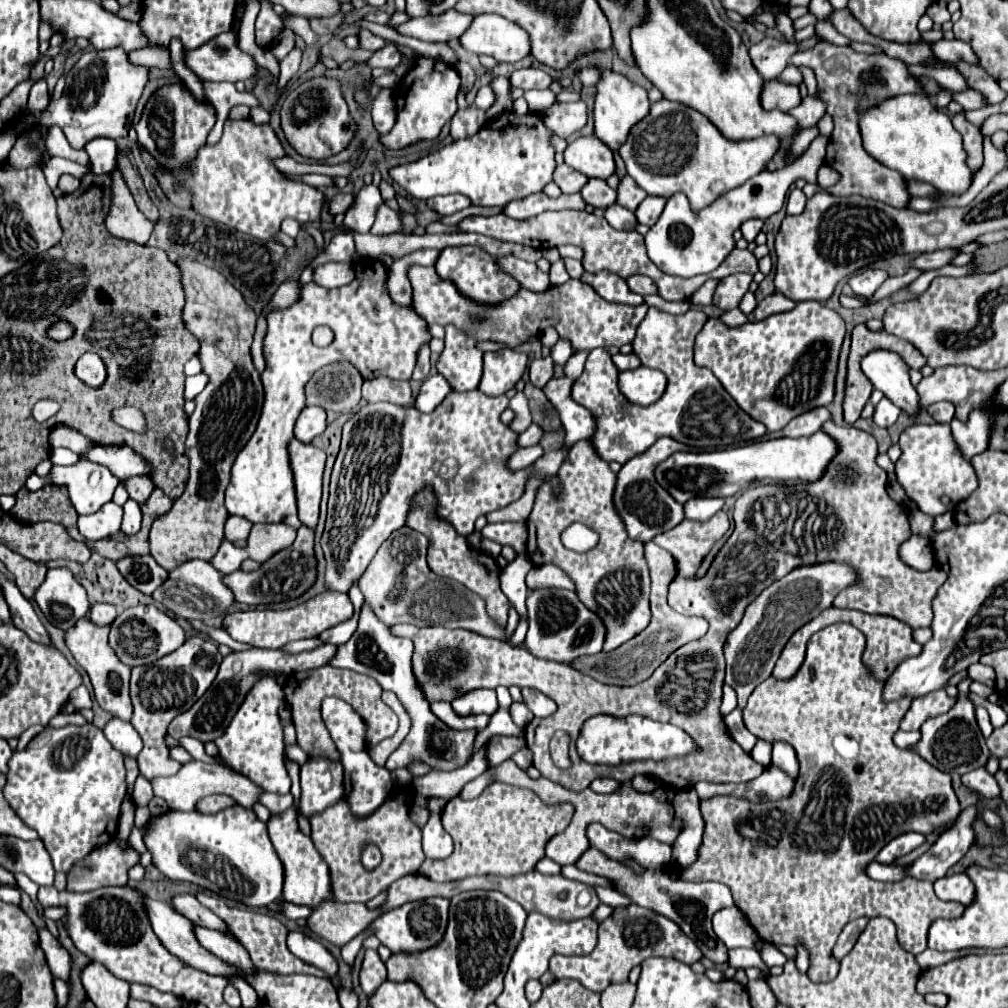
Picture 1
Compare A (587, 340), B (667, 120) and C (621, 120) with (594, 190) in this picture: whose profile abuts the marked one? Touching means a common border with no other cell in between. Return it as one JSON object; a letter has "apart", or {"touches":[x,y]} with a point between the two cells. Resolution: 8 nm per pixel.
{"A":"apart","B":"apart","C":"apart"}

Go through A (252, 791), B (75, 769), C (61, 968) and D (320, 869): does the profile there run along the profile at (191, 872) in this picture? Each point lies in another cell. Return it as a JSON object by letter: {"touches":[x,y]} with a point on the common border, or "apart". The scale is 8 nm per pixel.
{"A":{"touches":[182,810]},"B":"apart","C":"apart","D":{"touches":[277,856]}}

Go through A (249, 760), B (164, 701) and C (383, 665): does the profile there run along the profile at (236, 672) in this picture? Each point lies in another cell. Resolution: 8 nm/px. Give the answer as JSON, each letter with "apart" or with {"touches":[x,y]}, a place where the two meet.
{"A":{"touches":[235,711]},"B":{"touches":[198,698]},"C":{"touches":[335,654]}}

